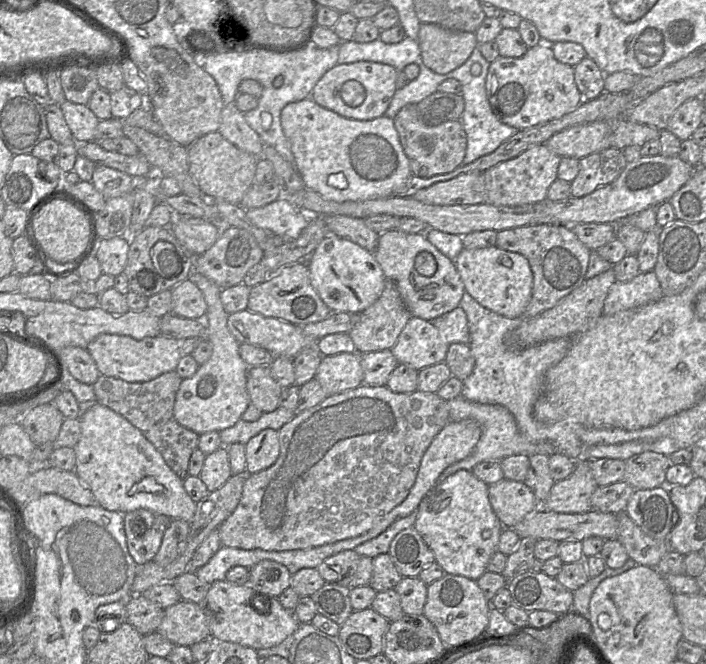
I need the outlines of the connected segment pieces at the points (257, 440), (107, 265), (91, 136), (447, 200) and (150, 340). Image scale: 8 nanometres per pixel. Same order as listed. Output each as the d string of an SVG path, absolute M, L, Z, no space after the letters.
M264 429L252 437L245 447L247 474L265 470L276 462L280 454L278 431Z
M129 236L102 238L94 251L103 273L117 276L123 273L129 251Z
M65 101L60 104L64 118L71 130L73 139L79 143L95 141L99 119L87 105Z
M484 173L461 174L420 189L412 197L420 202L439 206L482 204L487 200Z
M100 334L86 348L94 359L100 375L127 382L146 382L176 369L182 357L180 341L172 336L158 335L137 340L118 334Z

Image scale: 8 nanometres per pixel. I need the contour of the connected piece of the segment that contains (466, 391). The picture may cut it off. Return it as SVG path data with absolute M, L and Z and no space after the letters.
M468 292L462 296L459 307L464 310L468 320L469 343L468 346L475 360L472 373L463 380L461 396L469 401L481 404L497 404L507 408L514 416L519 431L532 442L549 442L558 453L566 455L576 462L582 459L583 447L579 439L580 434L586 428L572 420L564 419L554 423L541 423L534 417L534 405L543 392L546 372L557 365L567 354L570 348L570 338L549 340L524 350L513 350L505 345L505 337L517 328L522 318L506 318L481 306Z

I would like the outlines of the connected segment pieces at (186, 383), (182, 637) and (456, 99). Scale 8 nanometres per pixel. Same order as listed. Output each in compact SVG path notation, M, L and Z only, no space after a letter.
M215 288L201 291L207 304L203 320L207 326L207 340L212 345L212 355L193 376L181 381L173 409L175 420L199 435L210 431L220 432L233 426L250 405L246 386L249 367L240 356L240 343L228 329L227 312L221 300L218 300Z
M180 600L164 609L157 632L174 645L192 646L210 638L208 619L198 603Z
M438 91L417 103L419 118L427 126L459 120L464 108L465 101L460 94Z

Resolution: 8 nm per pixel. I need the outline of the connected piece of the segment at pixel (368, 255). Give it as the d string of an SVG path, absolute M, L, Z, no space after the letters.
M327 235L320 242L307 266L310 282L320 298L341 309L341 313L363 312L378 300L386 284L386 277L374 253L336 235Z

